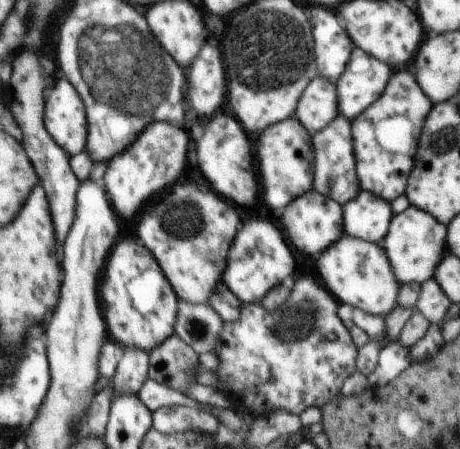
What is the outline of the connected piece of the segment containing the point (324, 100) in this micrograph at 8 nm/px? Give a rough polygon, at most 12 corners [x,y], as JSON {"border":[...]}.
{"border":[[316,77],[294,117],[313,135],[339,115],[334,82]]}

